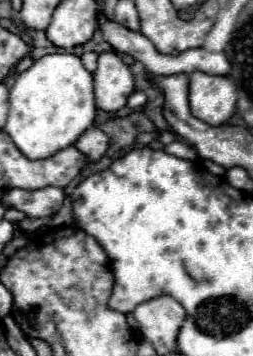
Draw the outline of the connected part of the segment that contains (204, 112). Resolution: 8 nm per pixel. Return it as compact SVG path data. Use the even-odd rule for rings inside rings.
M193 71L189 75L189 105L191 113L209 123L223 125L235 113L237 91L229 75L207 75Z

